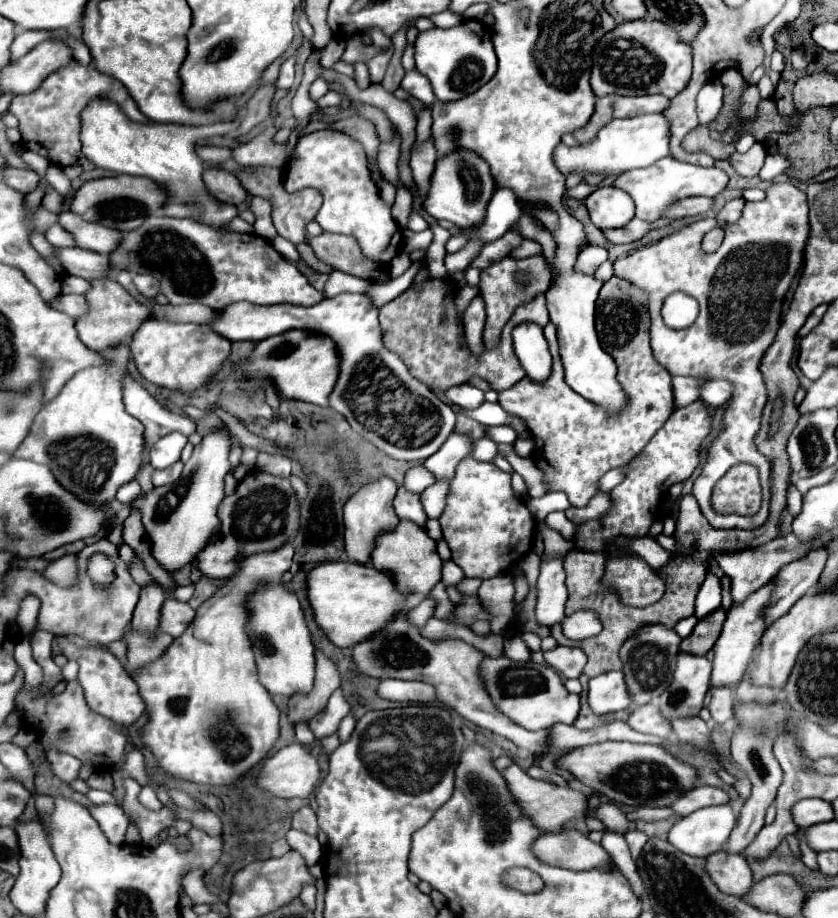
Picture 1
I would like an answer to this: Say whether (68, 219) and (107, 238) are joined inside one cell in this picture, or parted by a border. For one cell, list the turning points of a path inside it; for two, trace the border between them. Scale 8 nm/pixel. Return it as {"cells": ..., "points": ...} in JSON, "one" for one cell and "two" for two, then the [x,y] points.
{"cells":"one","points":[[87,238]]}

